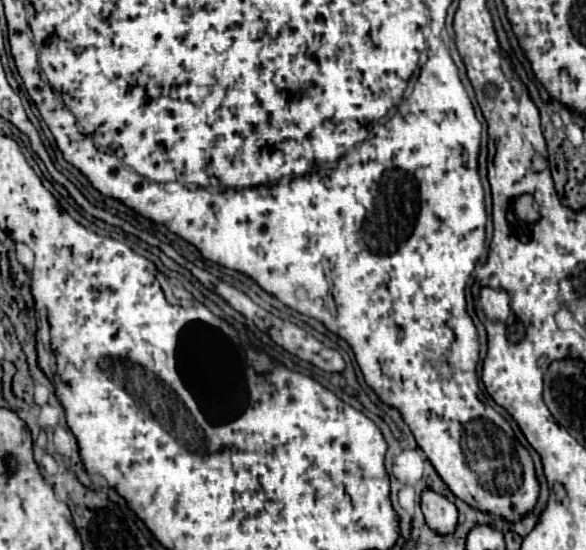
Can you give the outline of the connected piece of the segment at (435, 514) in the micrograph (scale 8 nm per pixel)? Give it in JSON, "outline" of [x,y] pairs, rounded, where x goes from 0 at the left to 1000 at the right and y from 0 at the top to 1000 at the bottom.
{"outline":[[[724,887],[717,902],[717,916],[720,916],[727,953],[747,971],[765,971],[778,960],[782,927],[761,902],[741,895],[737,887]]]}

